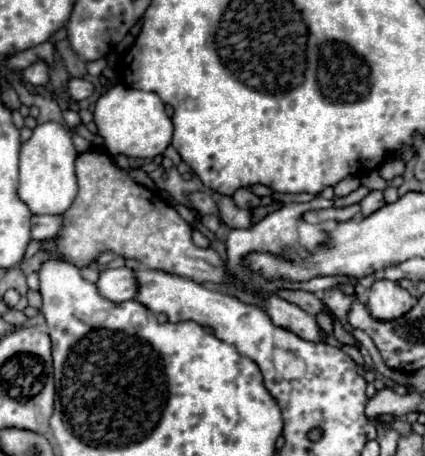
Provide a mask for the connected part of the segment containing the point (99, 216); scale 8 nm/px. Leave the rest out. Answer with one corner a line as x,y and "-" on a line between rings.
92,149
76,159
78,195
70,209
64,213
64,227
58,233
58,243
46,243
44,249
58,249
62,259
72,261
76,267
92,261
100,251
112,249
124,259
136,259
146,269
160,269
166,273
182,275
194,281
234,283
224,269
224,261
214,249
200,249
192,243
192,227
174,207
160,199
158,193
148,191
132,181
106,153

